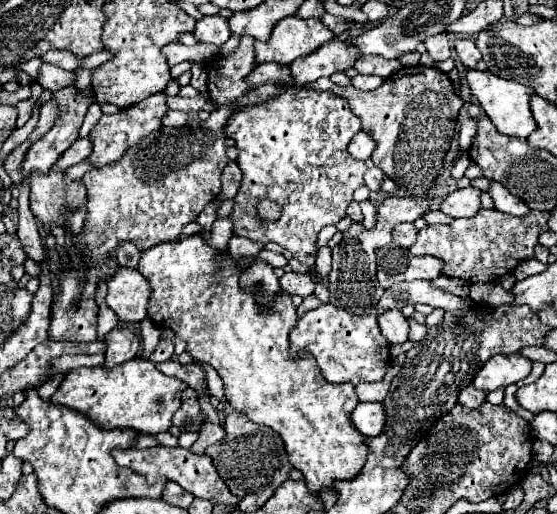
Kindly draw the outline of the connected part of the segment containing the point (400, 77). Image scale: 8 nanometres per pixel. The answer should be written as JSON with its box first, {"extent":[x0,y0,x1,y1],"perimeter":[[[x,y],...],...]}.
{"extent":[307,65,463,197],"perimeter":[[[423,65],[401,67],[395,75],[387,77],[383,81],[383,85],[375,91],[359,91],[355,87],[339,87],[329,77],[323,77],[307,87],[327,89],[327,91],[333,91],[335,95],[349,101],[351,111],[361,119],[363,131],[369,133],[373,137],[373,141],[377,143],[377,147],[371,155],[373,163],[379,165],[379,169],[385,171],[385,175],[399,187],[401,193],[397,193],[397,195],[421,197],[431,191],[431,187],[435,185],[439,171],[445,163],[445,155],[449,151],[449,145],[451,145],[451,139],[455,133],[455,119],[457,119],[459,109],[463,105],[461,97],[453,89],[453,83],[449,81],[449,77],[443,71],[433,69],[433,67],[423,67]]]}

